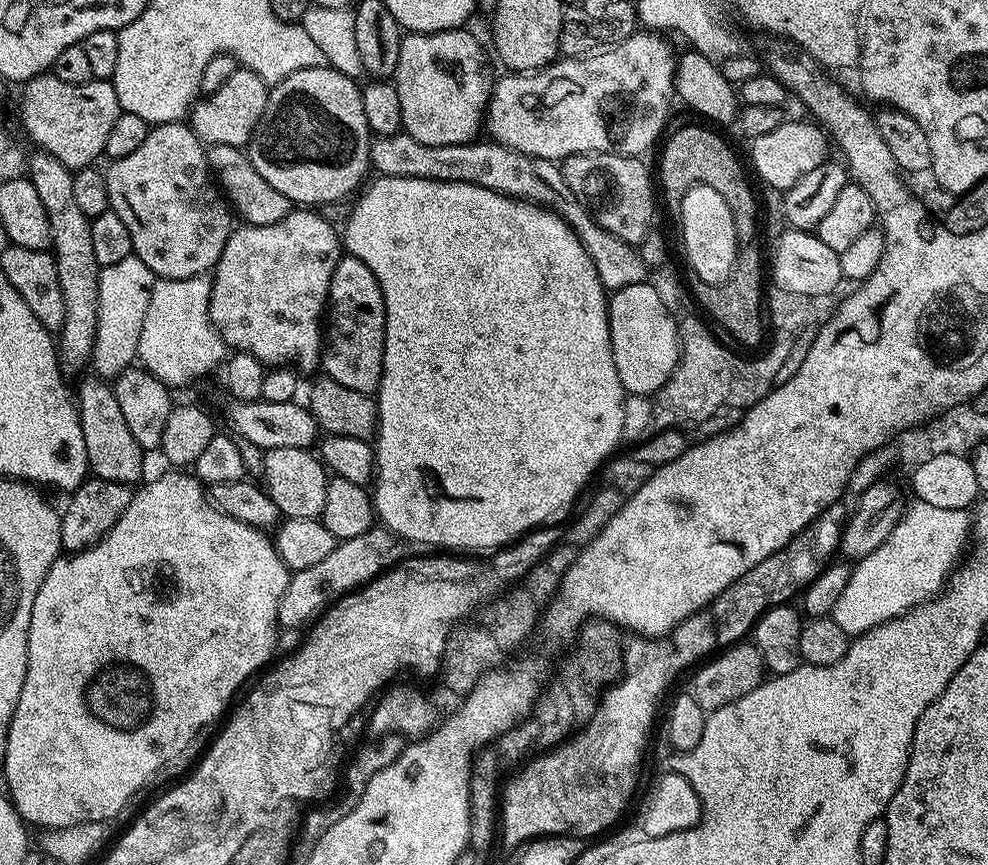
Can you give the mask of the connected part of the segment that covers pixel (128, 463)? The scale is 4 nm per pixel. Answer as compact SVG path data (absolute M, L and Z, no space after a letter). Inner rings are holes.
M103 378L91 379L82 381L80 389L74 392L80 410L82 438L86 438L86 458L91 475L97 480L139 485L145 451L138 446L134 434L130 434L130 426L126 426L113 385Z

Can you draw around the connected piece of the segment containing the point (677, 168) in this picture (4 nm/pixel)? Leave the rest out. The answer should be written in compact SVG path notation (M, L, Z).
M711 127L708 128L680 128L668 141L663 141L664 149L660 152L660 176L658 172L658 184L664 187L664 196L672 203L672 206L679 205L680 199L685 192L689 192L695 184L710 186L722 194L726 206L730 206L730 214L734 214L734 230L736 231L737 245L752 244L756 240L756 196L748 185L748 176L740 165L738 157L732 153L732 148L719 136Z

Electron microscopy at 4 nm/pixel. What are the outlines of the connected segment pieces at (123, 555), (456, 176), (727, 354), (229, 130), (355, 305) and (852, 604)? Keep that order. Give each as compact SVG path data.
M171 470L158 482L137 487L130 506L126 506L126 514L114 522L112 529L83 552L57 556L42 586L38 586L38 598L34 598L34 610L30 610L26 682L22 682L22 694L8 727L6 754L2 757L4 784L8 787L6 795L25 825L37 824L38 829L47 830L116 818L126 800L145 787L143 784L151 772L168 766L171 759L185 749L190 738L203 733L207 724L219 721L229 711L232 695L253 679L252 672L259 673L269 663L267 660L276 648L276 615L288 585L288 567L276 552L275 543L269 537L267 540L261 529L226 518L226 514L213 506L205 485L195 475L186 473Z
M401 130L392 136L376 136L370 144L370 164L381 176L398 178L426 178L438 182L466 182L494 190L503 196L528 200L533 204L551 209L574 230L590 254L598 271L599 281L605 291L613 292L622 286L643 283L648 269L641 260L639 251L631 244L622 242L616 235L603 230L594 222L591 214L575 198L570 186L566 185L563 169L552 160L537 155L522 154L495 142L480 144L455 144L454 146L426 146L418 138Z
M688 316L681 319L678 324L680 330L680 361L676 363L676 369L660 391L655 393L652 406L652 419L657 429L675 429L682 424L699 426L708 416L718 410L718 406L732 406L747 410L758 403L764 395L760 390L765 390L764 378L754 380L754 368L752 370L734 370L731 347L719 344L712 337L712 332L696 316Z
M243 66L237 67L236 72L230 74L229 80L223 86L218 86L218 90L207 93L193 103L190 123L196 137L208 146L221 144L243 149L266 110L269 91L269 85L265 84L262 78L258 78L258 74Z
M341 255L330 278L326 308L326 339L322 344L322 368L346 390L375 393L384 369L384 327L386 313L382 290L366 262Z
M909 503L890 538L852 568L852 577L846 582L846 590L842 590L830 619L855 638L879 624L905 616L910 609L945 591L969 544L969 513L967 516L960 508Z

